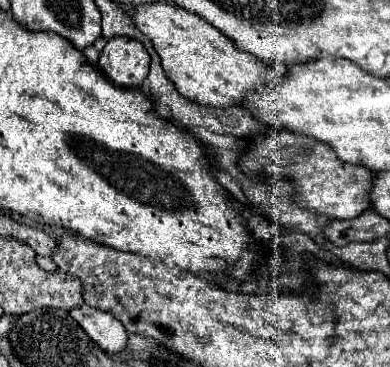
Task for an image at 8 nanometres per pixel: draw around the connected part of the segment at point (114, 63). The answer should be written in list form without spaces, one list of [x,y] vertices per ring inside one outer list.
[[[127,37],[109,39],[101,51],[97,67],[109,77],[113,83],[121,87],[141,87],[147,79],[149,69],[149,53],[143,49],[139,41]]]

